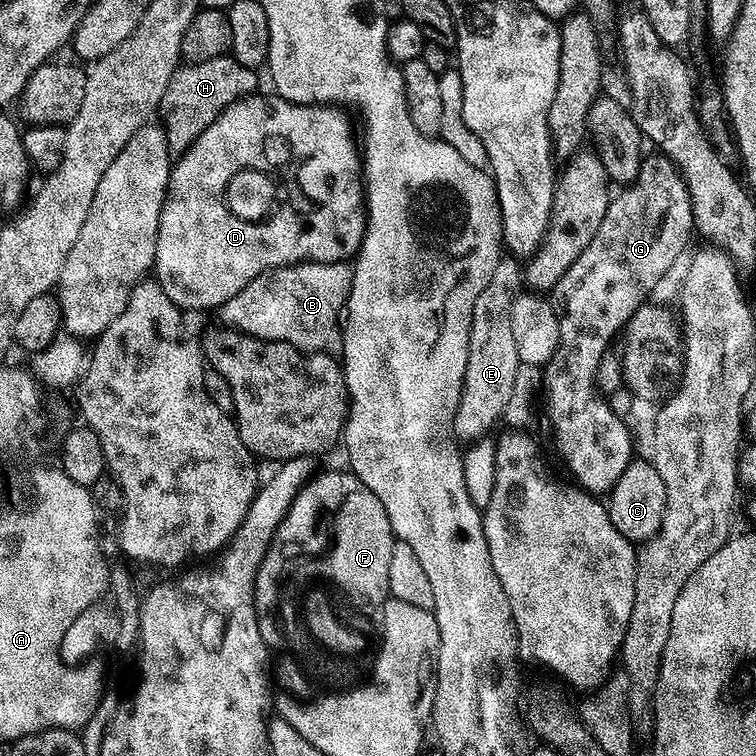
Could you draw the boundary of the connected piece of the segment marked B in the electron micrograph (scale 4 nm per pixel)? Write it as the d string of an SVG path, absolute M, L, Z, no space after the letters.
M347 263L285 264L282 268L258 274L258 278L242 286L234 298L221 304L219 323L265 342L277 340L289 344L305 354L340 354L344 351L342 313L351 289L352 268Z

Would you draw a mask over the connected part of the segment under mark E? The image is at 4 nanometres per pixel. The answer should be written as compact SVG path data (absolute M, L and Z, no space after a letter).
M502 258L486 282L486 290L478 294L472 311L468 361L462 394L458 402L452 430L464 442L475 442L503 417L514 388L515 371L521 364L514 346L514 330L510 327L510 310L522 292L522 264L516 258Z

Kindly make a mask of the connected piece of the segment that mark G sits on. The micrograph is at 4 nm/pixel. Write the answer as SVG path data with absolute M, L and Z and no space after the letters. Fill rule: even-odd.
M663 154L645 155L637 178L620 193L612 197L606 210L606 218L598 226L598 234L590 238L590 246L574 258L574 266L562 274L555 291L560 292L564 312L559 313L560 337L554 354L543 365L543 391L548 391L548 416L556 431L556 444L573 472L575 483L593 494L611 493L612 487L622 478L626 466L634 459L632 436L628 424L610 410L607 399L597 389L596 375L602 356L613 347L612 339L623 333L628 320L649 299L648 296L660 284L660 279L676 264L684 252L688 239L694 236L692 222L692 199L688 197L688 186L673 161Z

